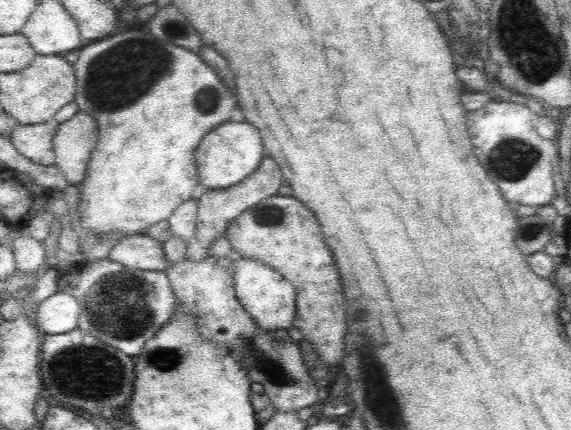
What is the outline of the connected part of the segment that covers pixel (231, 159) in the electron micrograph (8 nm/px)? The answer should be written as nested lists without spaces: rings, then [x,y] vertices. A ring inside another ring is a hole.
[[[232,120],[210,130],[200,140],[194,155],[196,155],[195,165],[198,169],[200,184],[206,186],[207,189],[214,190],[230,188],[234,184],[241,183],[246,176],[250,176],[262,162],[264,157],[264,154],[262,154],[262,138],[252,124]]]

